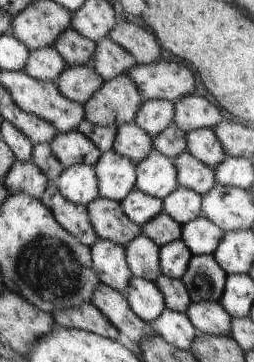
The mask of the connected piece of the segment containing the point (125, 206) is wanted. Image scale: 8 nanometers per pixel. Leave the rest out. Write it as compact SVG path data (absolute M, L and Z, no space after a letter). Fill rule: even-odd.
M136 188L122 199L120 205L126 217L139 226L144 225L163 211L161 199L146 195Z

